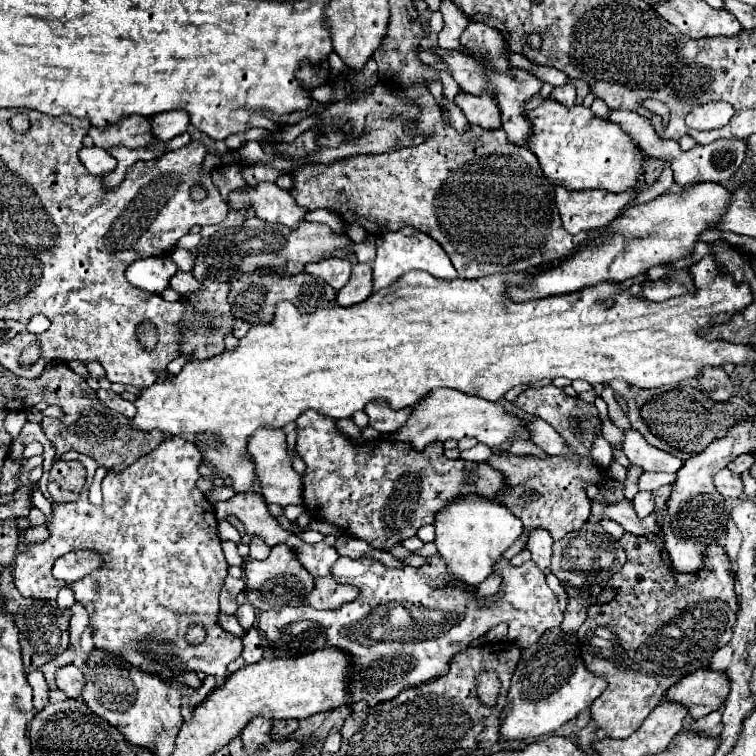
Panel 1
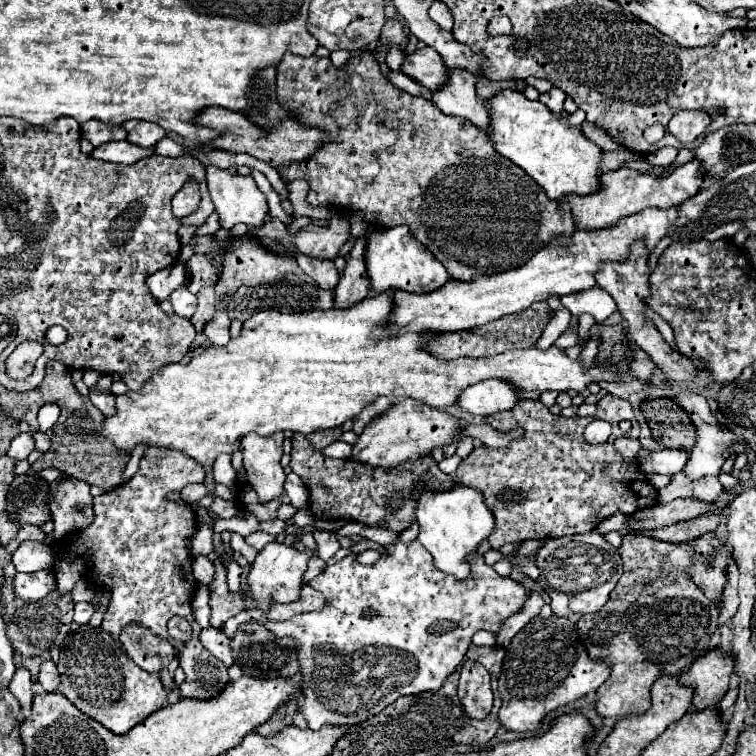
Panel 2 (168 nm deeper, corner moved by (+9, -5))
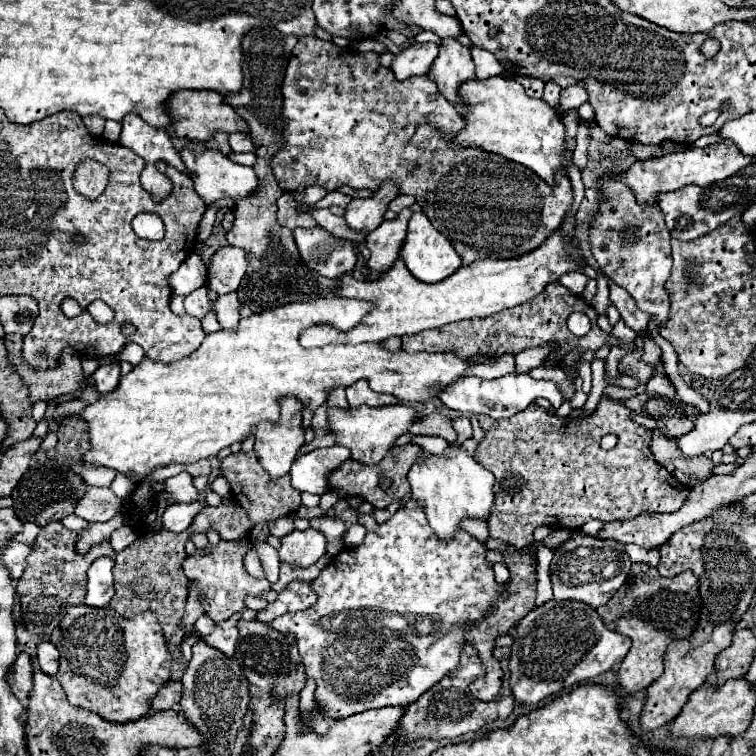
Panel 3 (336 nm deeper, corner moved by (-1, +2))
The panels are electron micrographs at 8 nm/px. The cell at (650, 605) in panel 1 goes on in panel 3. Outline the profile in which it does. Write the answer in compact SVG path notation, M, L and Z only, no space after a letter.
M633 563L627 583L609 599L607 605L597 609L605 627L617 631L633 641L627 657L623 659L617 677L621 689L629 695L645 691L655 679L663 675L663 655L673 639L689 639L701 617L699 581L693 573L679 573L675 577L661 577L657 567L647 563Z

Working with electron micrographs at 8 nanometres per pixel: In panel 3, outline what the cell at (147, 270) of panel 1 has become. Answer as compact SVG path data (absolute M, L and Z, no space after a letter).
M193 251L189 259L185 259L183 265L169 275L167 281L175 295L189 295L197 287L205 285L205 279L207 279L207 267L203 259Z

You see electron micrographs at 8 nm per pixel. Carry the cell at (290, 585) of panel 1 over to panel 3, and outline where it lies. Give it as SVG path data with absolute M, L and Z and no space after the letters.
M313 527L305 531L295 529L293 533L281 537L279 559L293 567L309 567L317 563L317 559L325 555L325 551L327 551L327 541L323 533L315 531Z

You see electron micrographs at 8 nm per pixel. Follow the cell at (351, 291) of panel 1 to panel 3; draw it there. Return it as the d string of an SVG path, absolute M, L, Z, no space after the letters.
M403 209L397 219L383 221L375 231L371 231L365 237L365 247L371 251L371 257L367 259L367 279L373 275L383 275L399 255L399 247L407 233L407 221L411 217L411 209Z

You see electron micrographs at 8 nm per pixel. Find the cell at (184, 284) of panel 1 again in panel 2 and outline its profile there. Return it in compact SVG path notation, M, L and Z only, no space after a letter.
M185 286L177 288L173 294L171 294L171 304L173 304L173 310L177 316L181 318L191 318L197 310L197 296L189 294L189 290Z

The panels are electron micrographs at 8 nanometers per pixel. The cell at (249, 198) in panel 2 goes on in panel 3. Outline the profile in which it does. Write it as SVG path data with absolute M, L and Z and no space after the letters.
M191 141L187 147L181 149L179 155L181 155L185 167L191 171L191 179L195 183L195 191L199 191L201 199L207 205L217 201L217 199L233 199L233 201L247 199L259 187L259 177L255 175L253 167L245 167L245 165L239 165L239 163L233 163L229 157L221 155L219 151L205 149L203 143Z

